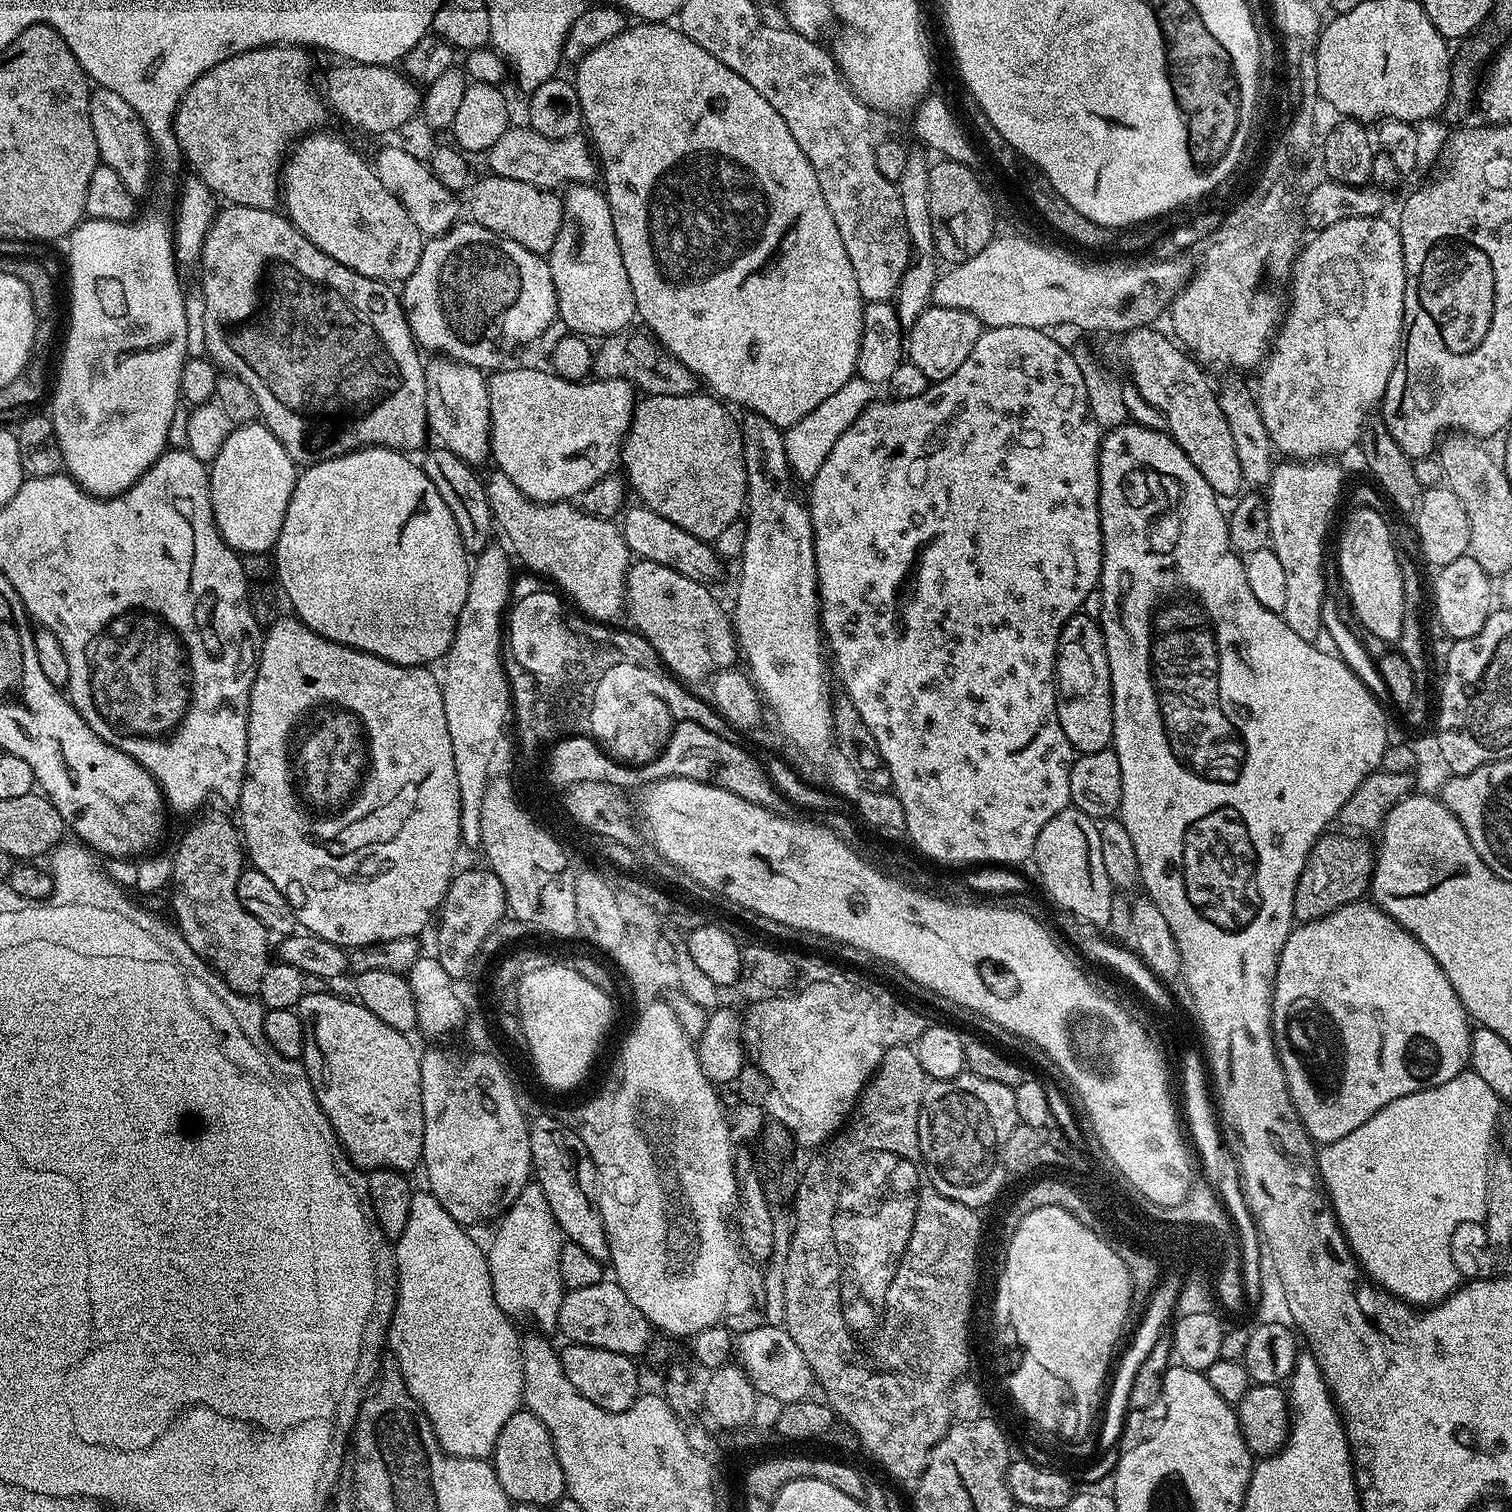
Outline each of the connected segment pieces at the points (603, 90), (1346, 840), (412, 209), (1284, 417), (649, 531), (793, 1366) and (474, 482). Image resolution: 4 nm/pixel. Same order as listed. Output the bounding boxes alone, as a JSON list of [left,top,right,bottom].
[[574,22,866,430],[1294,834,1374,924],[374,146,462,237],[1254,215,1406,460],[622,506,722,585],[735,1322,814,1405],[422,446,494,554]]

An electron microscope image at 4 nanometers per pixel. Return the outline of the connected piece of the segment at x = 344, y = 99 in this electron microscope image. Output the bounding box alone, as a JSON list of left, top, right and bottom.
[322,62,422,133]

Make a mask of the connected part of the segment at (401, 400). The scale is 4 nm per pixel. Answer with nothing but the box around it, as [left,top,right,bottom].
[198,206,429,462]

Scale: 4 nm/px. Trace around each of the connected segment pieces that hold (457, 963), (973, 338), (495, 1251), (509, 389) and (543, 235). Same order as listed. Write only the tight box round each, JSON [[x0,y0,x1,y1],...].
[[434,866,508,982],[906,306,982,382],[486,1182,566,1333],[488,368,638,504],[466,174,564,252]]

